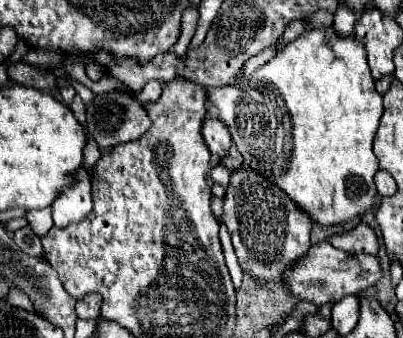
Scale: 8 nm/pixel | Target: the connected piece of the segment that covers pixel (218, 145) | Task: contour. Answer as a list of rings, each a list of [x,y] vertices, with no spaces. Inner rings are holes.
[[[206,118],[204,126],[202,126],[202,136],[214,156],[224,158],[228,154],[228,150],[232,146],[232,138],[230,138],[230,132],[222,120]]]

